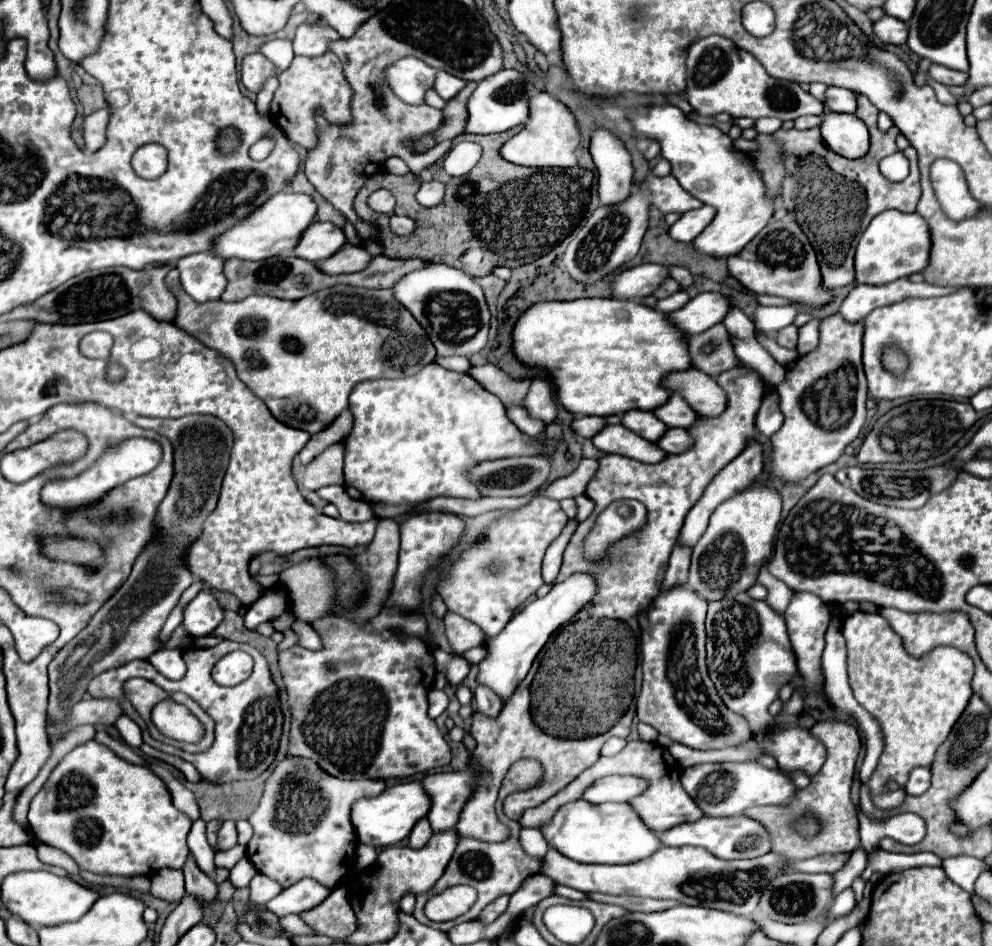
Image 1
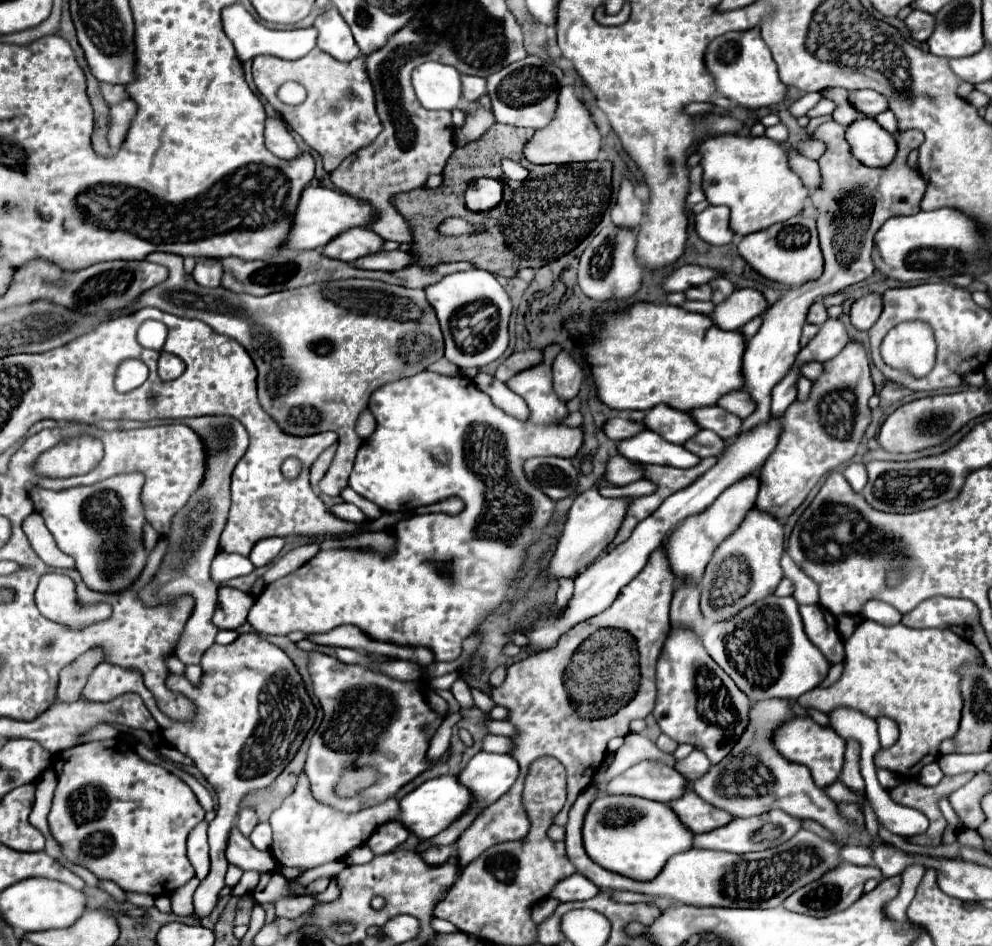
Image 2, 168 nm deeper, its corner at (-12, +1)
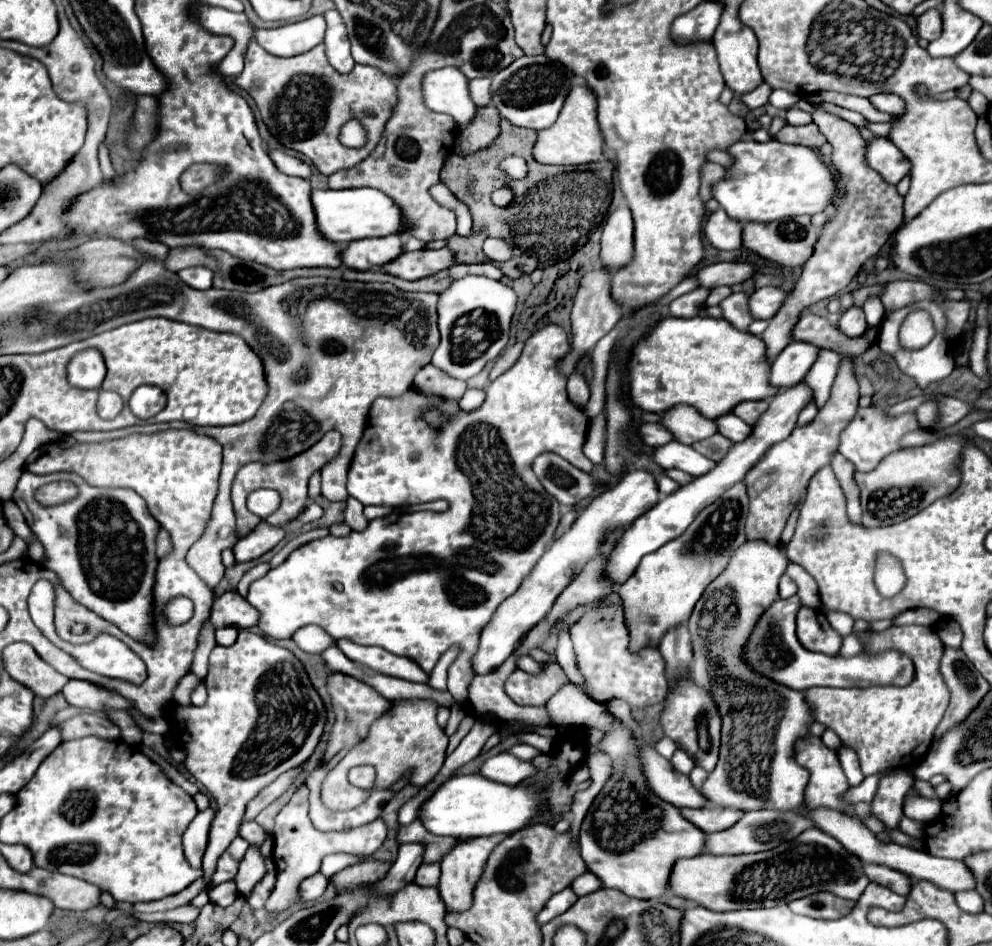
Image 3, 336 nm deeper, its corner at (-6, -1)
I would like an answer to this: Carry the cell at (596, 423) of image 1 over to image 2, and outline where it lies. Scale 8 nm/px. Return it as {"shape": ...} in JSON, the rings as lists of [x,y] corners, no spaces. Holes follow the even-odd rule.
{"shape":[[[614,417],[614,419],[608,419],[602,427],[604,435],[608,439],[614,439],[614,441],[620,441],[620,439],[628,439],[632,435],[636,435],[638,431],[642,431],[644,425],[642,423],[634,423],[626,417]]]}

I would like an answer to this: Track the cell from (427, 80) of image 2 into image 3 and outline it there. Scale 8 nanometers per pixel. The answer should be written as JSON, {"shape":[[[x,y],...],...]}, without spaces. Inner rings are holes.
{"shape":[[[444,67],[426,73],[424,101],[428,109],[448,113],[456,123],[468,125],[476,115],[476,103],[470,97],[468,77],[456,67]]]}

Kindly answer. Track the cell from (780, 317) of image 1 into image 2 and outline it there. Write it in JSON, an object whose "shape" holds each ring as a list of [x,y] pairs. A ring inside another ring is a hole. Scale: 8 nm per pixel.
{"shape":[[[816,301],[816,303],[810,307],[810,311],[808,311],[808,323],[822,325],[826,319],[828,319],[828,315],[826,315],[826,307],[822,305],[822,301]]]}

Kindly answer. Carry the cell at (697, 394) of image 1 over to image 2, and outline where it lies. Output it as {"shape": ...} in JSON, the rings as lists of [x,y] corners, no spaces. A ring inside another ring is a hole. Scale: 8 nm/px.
{"shape":[[[742,389],[742,391],[730,391],[730,395],[722,395],[722,399],[718,399],[718,407],[738,415],[740,419],[748,417],[750,411],[754,411],[754,401],[750,399],[750,395]]]}

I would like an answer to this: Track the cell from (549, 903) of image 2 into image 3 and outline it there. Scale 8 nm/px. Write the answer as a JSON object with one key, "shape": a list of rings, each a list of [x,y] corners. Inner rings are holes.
{"shape":[[[566,887],[564,891],[556,893],[556,895],[546,903],[546,907],[540,911],[540,915],[537,915],[536,920],[539,925],[542,926],[554,919],[556,915],[564,913],[564,911],[566,911],[568,907],[572,907],[576,901],[578,901],[578,895],[576,895],[570,887]]]}

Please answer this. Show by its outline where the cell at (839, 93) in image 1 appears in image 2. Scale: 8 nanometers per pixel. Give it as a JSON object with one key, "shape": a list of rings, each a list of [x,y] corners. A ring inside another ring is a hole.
{"shape":[[[858,89],[850,93],[850,103],[856,107],[858,113],[866,115],[866,117],[876,117],[878,113],[888,109],[886,97],[882,97],[880,93],[872,91],[872,89]]]}

